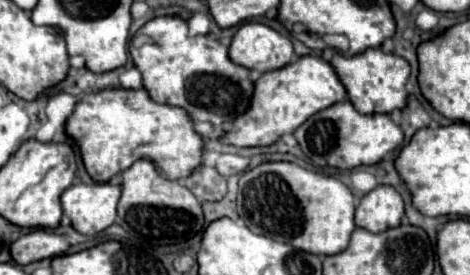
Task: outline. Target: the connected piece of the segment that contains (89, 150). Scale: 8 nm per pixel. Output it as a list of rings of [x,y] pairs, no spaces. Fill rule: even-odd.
[[[144,88],[100,90],[84,94],[70,118],[66,134],[78,144],[86,172],[96,182],[108,182],[140,158],[148,158],[170,180],[186,178],[202,164],[202,138],[182,108],[150,100]]]

